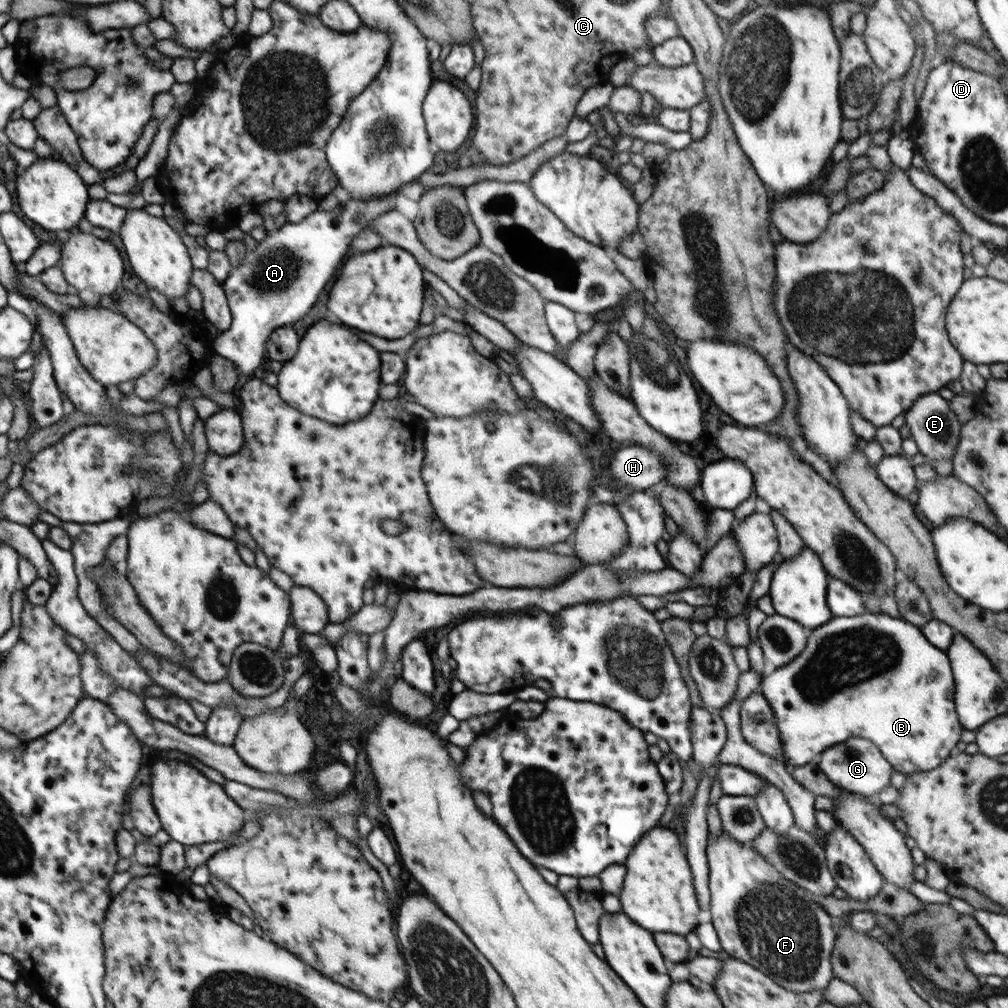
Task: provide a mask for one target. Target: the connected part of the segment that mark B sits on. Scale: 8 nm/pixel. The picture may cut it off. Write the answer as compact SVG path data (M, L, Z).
M866 612L852 617L833 616L825 625L810 630L804 650L801 650L794 660L778 667L770 675L763 675L759 690L762 691L762 694L773 708L778 734L780 734L780 742L782 742L784 765L794 768L805 766L817 754L824 752L826 748L845 742L848 738L866 738L874 742L874 745L880 749L880 753L886 758L886 761L890 762L894 770L908 775L916 774L916 772L928 772L938 768L942 762L945 762L955 753L957 743L962 738L960 736L962 726L958 724L958 716L956 716L956 708L954 708L955 679L953 678L953 672L950 672L950 670L951 662L946 650L943 651L936 645L931 644L929 640L926 640L920 627L914 626L903 618L891 617L886 613Z

